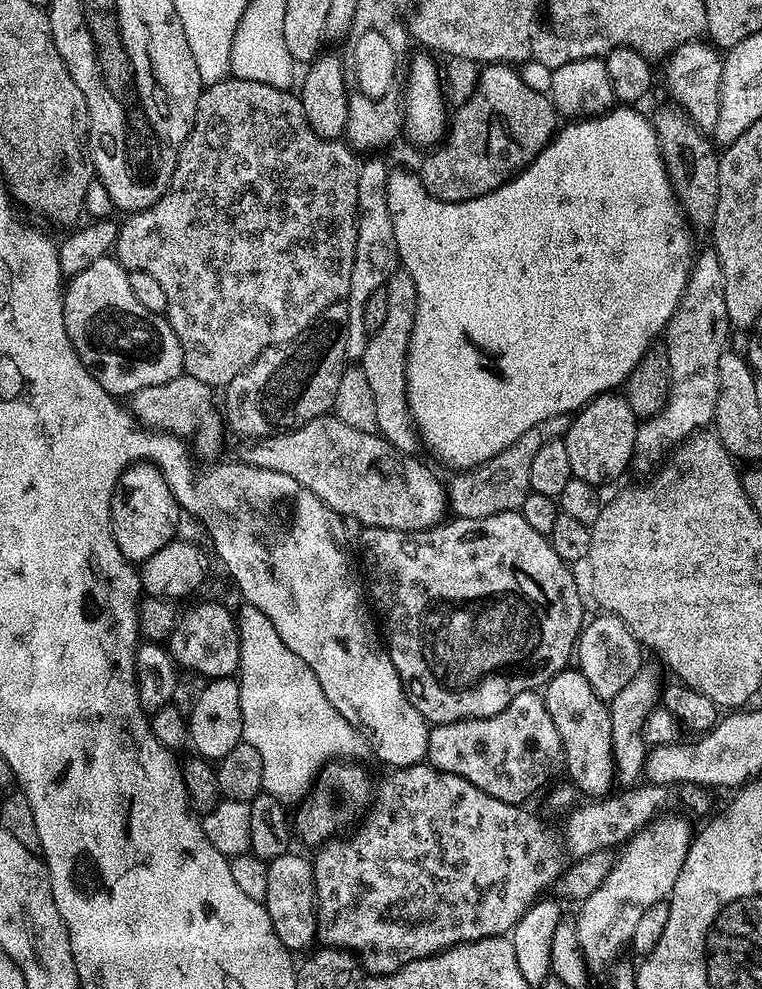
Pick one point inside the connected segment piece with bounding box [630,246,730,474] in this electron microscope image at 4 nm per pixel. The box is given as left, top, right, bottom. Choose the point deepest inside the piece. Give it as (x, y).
(697, 334)

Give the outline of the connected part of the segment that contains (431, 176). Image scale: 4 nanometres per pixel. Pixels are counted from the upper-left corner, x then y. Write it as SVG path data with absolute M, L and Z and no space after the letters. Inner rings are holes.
M485 64L478 73L476 89L466 103L453 111L456 112L453 116L451 113L444 139L429 151L432 153L418 167L422 186L426 186L431 196L446 202L462 202L490 194L531 164L533 158L551 142L558 131L558 113L551 99L543 92L530 90L530 86L522 82L519 71L513 65Z

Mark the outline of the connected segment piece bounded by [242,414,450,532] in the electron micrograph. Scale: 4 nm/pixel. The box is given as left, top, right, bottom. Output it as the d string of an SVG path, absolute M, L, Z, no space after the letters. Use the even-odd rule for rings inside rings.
M335 414L319 416L301 428L277 432L275 436L253 439L249 444L252 445L244 452L243 463L287 474L289 478L294 478L294 482L306 486L310 494L314 494L341 518L357 520L357 525L366 528L422 532L441 523L445 519L444 511L447 513L450 508L445 485L440 485L439 478L426 465L414 460L413 455L402 455L390 441L376 432L363 432L354 430L354 426L346 426L346 422L339 420Z

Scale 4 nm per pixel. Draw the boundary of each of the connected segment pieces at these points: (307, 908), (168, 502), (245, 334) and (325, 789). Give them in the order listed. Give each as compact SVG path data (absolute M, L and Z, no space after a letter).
M286 851L278 858L267 861L266 894L262 903L270 914L270 922L274 926L274 934L278 934L278 942L282 942L282 946L286 946L289 952L299 954L303 948L311 949L318 940L316 887L312 877L312 860L309 857L295 856L294 852Z
M137 462L118 478L116 489L112 491L112 533L118 542L118 550L122 550L127 560L149 560L162 550L162 546L177 539L176 527L180 524L180 516L182 509L155 464Z
M229 78L219 80L216 84L209 84L203 89L198 98L198 106L196 107L196 117L192 123L190 134L186 138L186 142L180 151L176 154L176 165L172 171L171 187L160 197L157 204L153 204L150 209L152 215L152 240L124 240L117 239L114 249L115 259L120 261L120 265L127 268L129 272L145 272L151 274L158 283L162 285L162 290L166 290L166 302L168 303L167 318L172 323L174 334L179 338L180 345L184 351L184 372L189 376L198 378L198 382L208 385L213 390L223 389L232 379L236 377L242 370L246 370L246 366L250 366L250 362L254 362L254 358L258 358L260 352L265 352L270 346L286 342L290 338L294 338L302 330L306 330L312 324L313 320L317 320L320 313L326 311L331 304L339 304L345 299L350 290L350 270L354 266L354 246L356 245L356 210L358 208L358 174L360 173L361 161L356 160L357 153L343 139L323 140L318 134L310 128L310 124L303 114L302 102L299 95L295 91L287 88L275 88L274 86L266 86L262 82L250 82L249 80L237 80Z
M334 760L324 765L314 777L314 783L299 801L296 812L296 828L315 846L323 845L337 834L349 831L357 822L364 819L374 799L374 780L368 777L360 762Z

